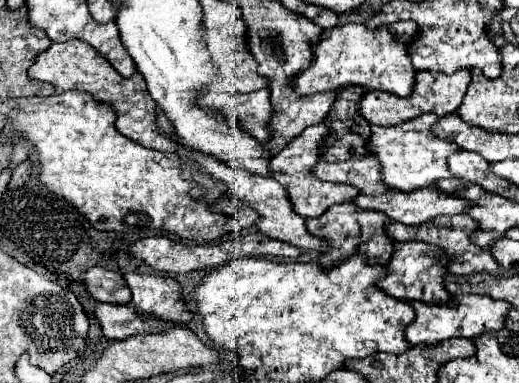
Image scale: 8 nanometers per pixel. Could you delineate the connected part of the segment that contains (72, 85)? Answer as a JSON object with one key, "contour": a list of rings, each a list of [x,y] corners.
{"contour":[[[68,40],[62,44],[52,42],[48,50],[36,56],[36,62],[28,70],[28,76],[38,82],[48,82],[58,90],[84,90],[92,94],[98,102],[112,106],[116,112],[116,130],[126,138],[142,144],[144,148],[152,148],[160,152],[172,152],[172,148],[178,148],[174,140],[168,140],[168,136],[164,136],[162,132],[156,132],[156,124],[154,124],[156,102],[148,96],[148,90],[144,88],[144,78],[140,76],[140,72],[136,72],[130,78],[122,78],[108,64],[108,60],[102,60],[92,46],[86,46],[80,40]]]}

